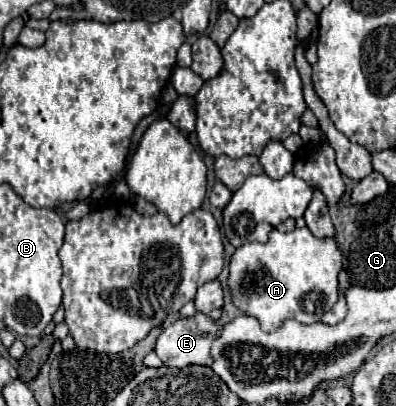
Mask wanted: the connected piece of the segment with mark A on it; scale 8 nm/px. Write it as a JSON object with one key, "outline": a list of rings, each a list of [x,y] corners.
{"outline":[[[307,227],[289,233],[273,229],[269,233],[267,243],[247,243],[235,249],[229,263],[229,291],[233,303],[245,315],[255,317],[265,333],[275,331],[287,319],[295,319],[301,323],[315,323],[319,321],[321,313],[329,311],[335,305],[339,297],[337,275],[341,271],[341,259],[343,259],[341,251],[333,239],[319,239]]]}

